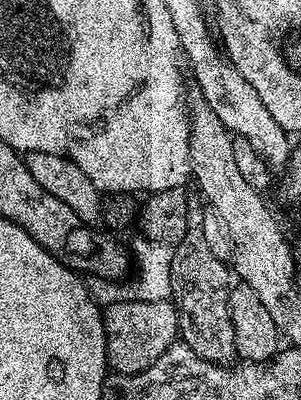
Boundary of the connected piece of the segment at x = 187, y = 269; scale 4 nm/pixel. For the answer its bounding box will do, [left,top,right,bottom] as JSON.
[170,207,237,364]

